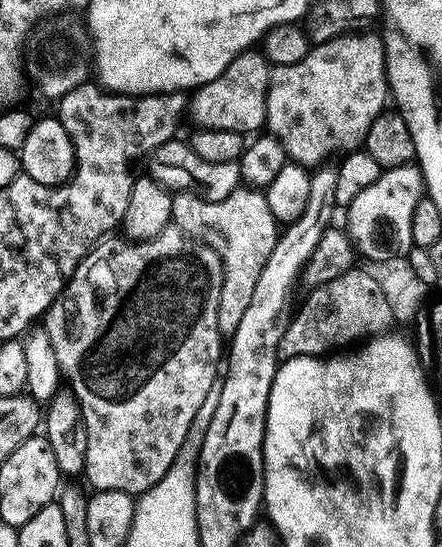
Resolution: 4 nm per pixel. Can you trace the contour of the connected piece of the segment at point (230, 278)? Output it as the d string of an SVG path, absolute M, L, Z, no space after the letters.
M241 186L232 196L222 202L203 200L192 192L177 192L172 198L172 224L179 228L189 240L210 249L220 260L220 297L218 298L218 326L221 337L230 338L238 330L238 322L242 322L242 314L246 314L246 306L250 306L250 298L254 298L254 286L258 286L258 274L266 266L271 251L274 250L278 237L278 225L274 214L270 214L270 206L266 202L263 191Z

